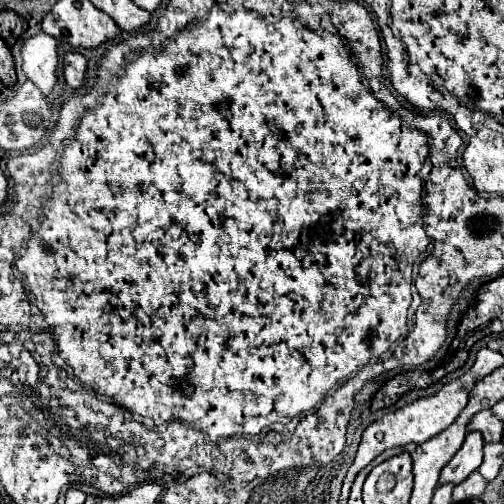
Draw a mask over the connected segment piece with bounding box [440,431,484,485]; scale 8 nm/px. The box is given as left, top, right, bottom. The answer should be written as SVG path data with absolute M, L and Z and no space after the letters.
M470 431L466 435L464 445L450 459L450 463L442 469L442 473L440 473L440 485L446 485L446 483L458 485L472 471L476 471L480 467L480 463L482 463L482 447L484 447L484 441L482 441L480 433Z

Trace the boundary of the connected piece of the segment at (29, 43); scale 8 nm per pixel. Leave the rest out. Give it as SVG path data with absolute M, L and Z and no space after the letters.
M38 33L26 39L22 45L24 73L44 95L48 95L56 85L56 47L56 39L46 33Z

